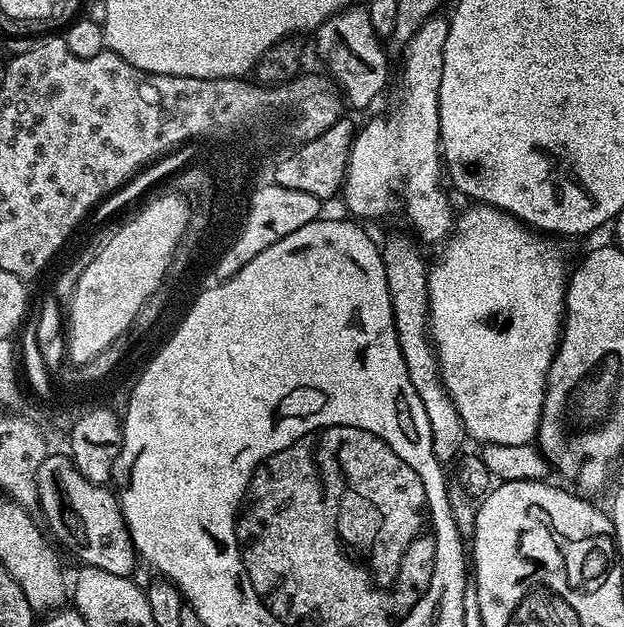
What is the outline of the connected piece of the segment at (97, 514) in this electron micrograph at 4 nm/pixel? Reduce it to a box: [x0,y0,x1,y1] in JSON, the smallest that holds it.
[38,453,138,576]

